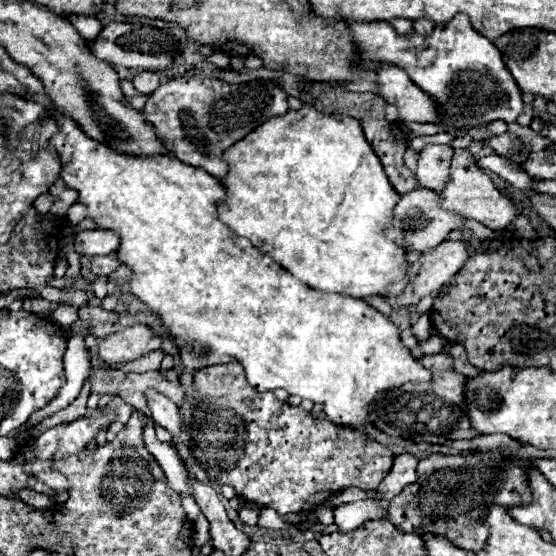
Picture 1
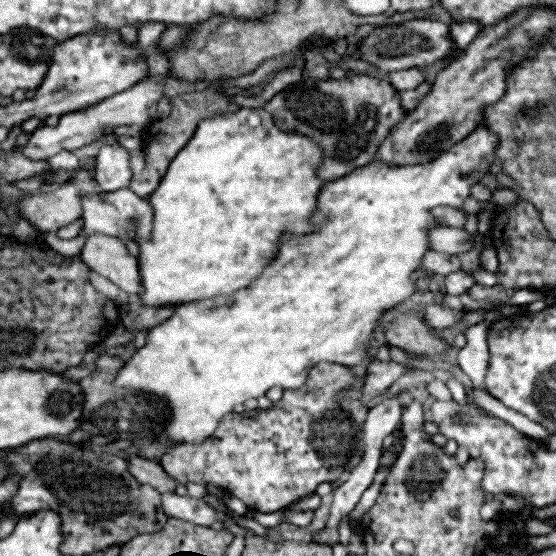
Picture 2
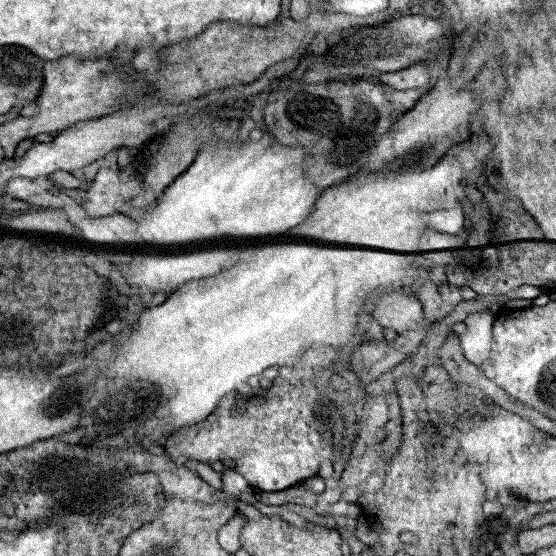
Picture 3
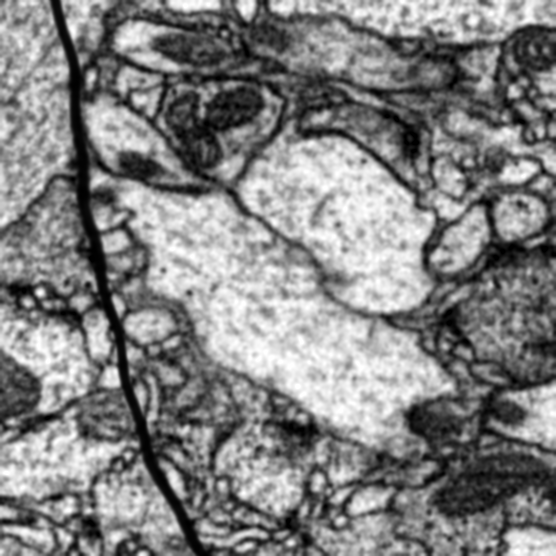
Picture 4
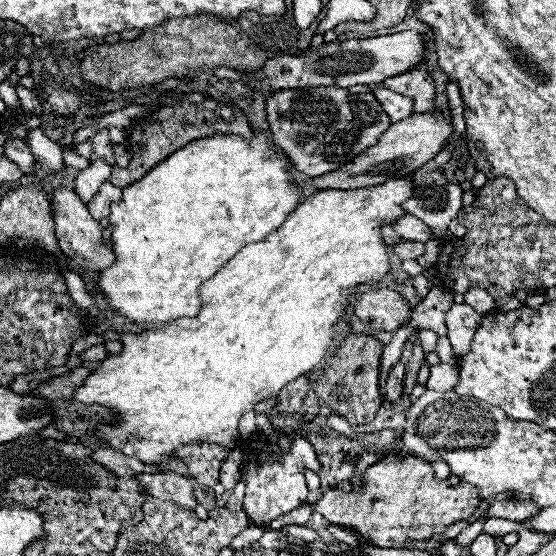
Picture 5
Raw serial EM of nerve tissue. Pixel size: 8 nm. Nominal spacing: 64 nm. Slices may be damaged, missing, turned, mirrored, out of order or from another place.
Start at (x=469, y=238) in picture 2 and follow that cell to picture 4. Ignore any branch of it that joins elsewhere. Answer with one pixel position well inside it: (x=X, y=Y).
(x=117, y=242)

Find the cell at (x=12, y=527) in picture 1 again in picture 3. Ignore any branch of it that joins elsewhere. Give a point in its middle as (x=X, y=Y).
(x=427, y=492)

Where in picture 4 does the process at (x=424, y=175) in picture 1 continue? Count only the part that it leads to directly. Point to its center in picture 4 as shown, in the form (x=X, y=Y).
(x=448, y=177)

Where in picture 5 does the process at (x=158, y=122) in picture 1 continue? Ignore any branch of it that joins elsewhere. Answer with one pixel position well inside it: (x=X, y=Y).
(x=324, y=128)

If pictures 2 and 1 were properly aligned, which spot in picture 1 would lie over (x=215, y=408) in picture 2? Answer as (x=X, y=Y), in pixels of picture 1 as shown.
(x=340, y=408)

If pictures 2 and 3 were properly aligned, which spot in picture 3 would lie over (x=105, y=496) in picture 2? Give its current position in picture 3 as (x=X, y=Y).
(x=109, y=492)

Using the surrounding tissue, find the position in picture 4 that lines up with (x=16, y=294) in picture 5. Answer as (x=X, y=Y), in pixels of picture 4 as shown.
(x=531, y=290)

